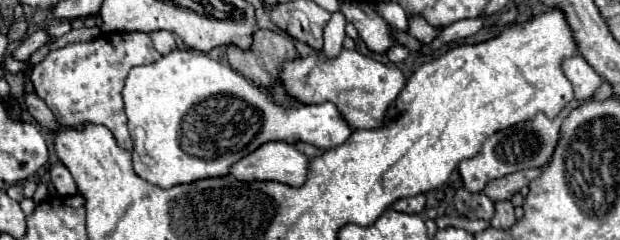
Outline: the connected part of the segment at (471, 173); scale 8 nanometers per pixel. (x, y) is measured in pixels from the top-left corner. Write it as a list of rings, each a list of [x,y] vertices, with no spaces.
[[[575,99],[555,119],[547,119],[543,113],[537,113],[537,117],[531,121],[517,123],[509,129],[503,129],[503,131],[497,131],[495,135],[491,135],[485,141],[485,145],[477,157],[465,159],[459,163],[459,175],[461,175],[465,189],[469,189],[471,193],[481,193],[485,189],[485,185],[497,177],[509,175],[513,171],[523,171],[529,167],[543,167],[551,159],[553,149],[557,145],[561,121],[571,113],[571,109],[575,109],[579,105],[581,105],[581,101]]]

